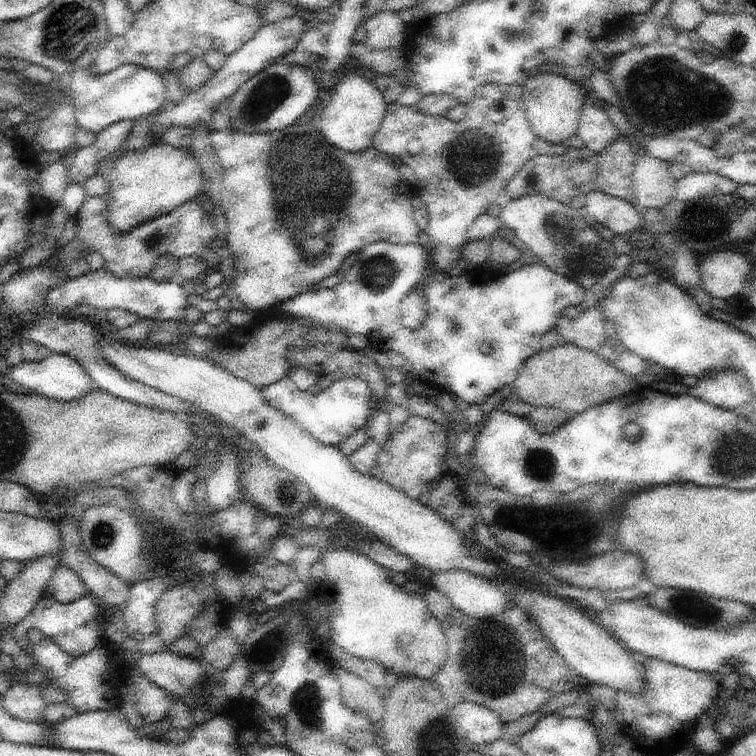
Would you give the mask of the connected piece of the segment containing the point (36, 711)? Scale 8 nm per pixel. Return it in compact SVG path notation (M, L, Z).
M14 681L12 686L1 696L4 708L16 718L28 722L45 722L44 712L47 703L41 695L41 686Z

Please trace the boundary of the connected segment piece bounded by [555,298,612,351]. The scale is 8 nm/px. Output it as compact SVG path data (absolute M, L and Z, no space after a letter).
M603 298L596 302L586 312L580 312L574 319L564 315L555 328L562 336L564 343L572 343L584 350L597 351L602 344L609 344L612 336L604 328L604 314L602 314Z

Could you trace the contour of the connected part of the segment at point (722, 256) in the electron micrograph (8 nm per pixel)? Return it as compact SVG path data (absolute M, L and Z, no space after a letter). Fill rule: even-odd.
M734 250L710 252L700 260L702 286L710 296L732 298L740 296L746 278L752 274L750 260Z

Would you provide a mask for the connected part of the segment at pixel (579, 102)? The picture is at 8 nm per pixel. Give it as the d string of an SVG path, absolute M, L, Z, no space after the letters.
M535 72L524 83L525 113L534 134L550 144L562 144L578 134L580 115L585 102L585 90L572 79L552 72Z

